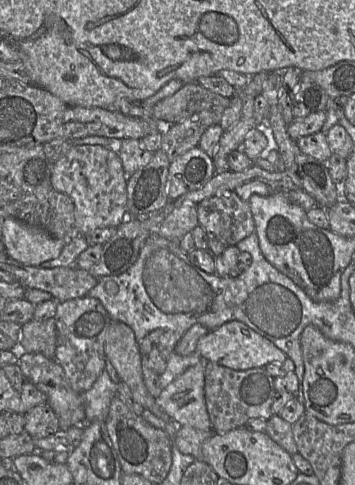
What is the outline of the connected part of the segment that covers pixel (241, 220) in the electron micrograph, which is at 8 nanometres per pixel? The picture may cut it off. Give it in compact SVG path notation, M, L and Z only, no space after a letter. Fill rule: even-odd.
M222 191L204 199L197 204L197 215L199 225L208 236L209 252L215 257L255 232L255 222L248 201L242 200L234 191Z

